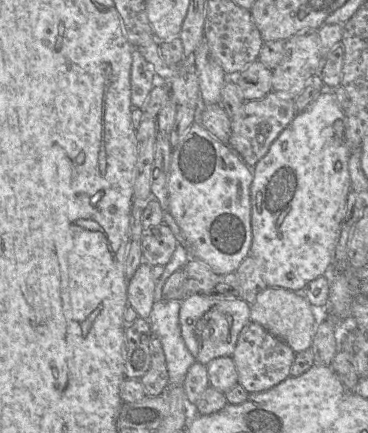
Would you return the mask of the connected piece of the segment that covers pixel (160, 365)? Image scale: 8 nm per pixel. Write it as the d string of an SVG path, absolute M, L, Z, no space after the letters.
M156 336L150 341L151 364L140 378L147 397L162 395L169 385L169 376L162 344Z

